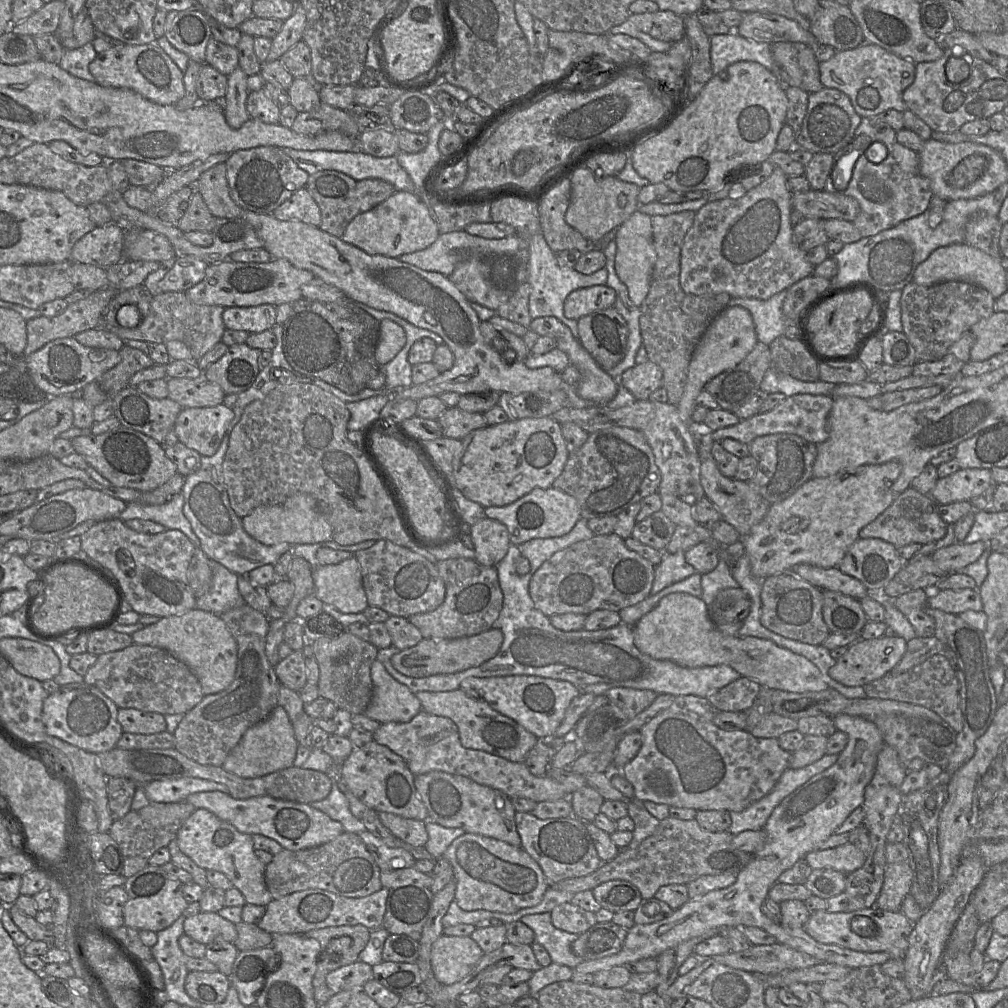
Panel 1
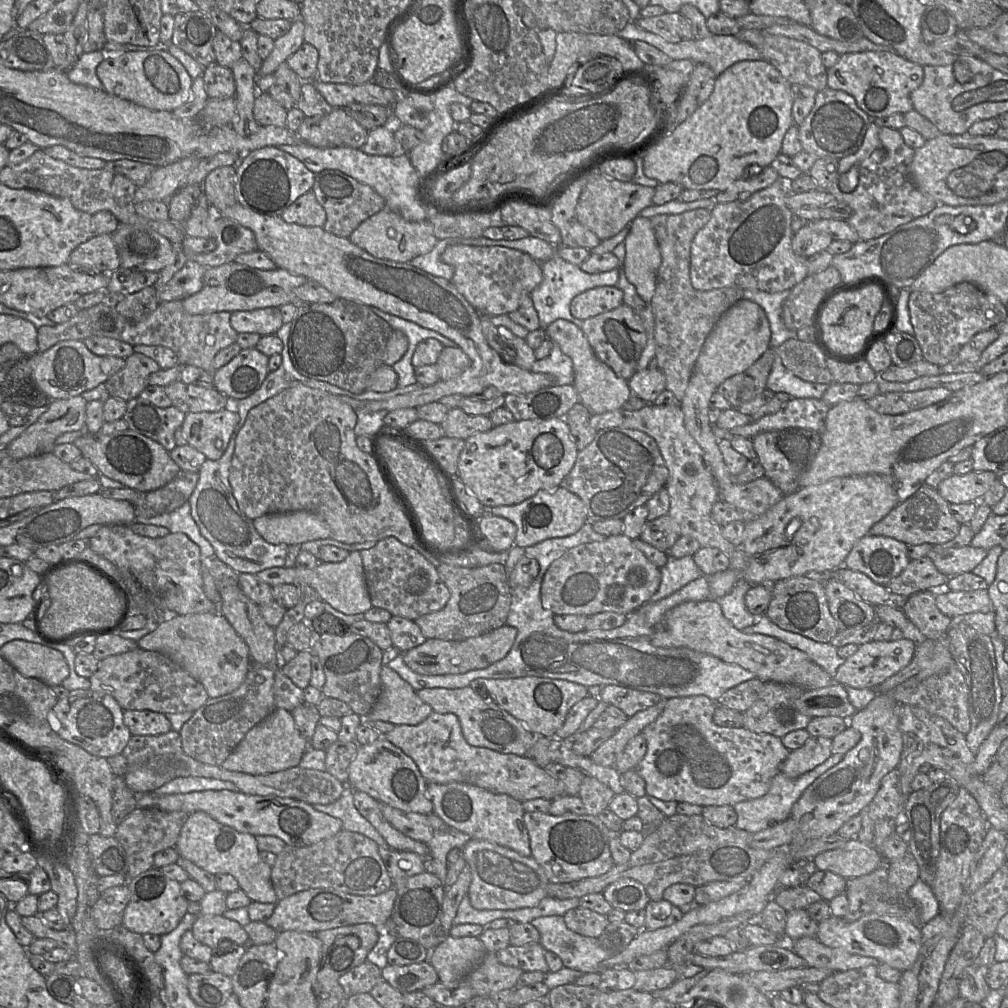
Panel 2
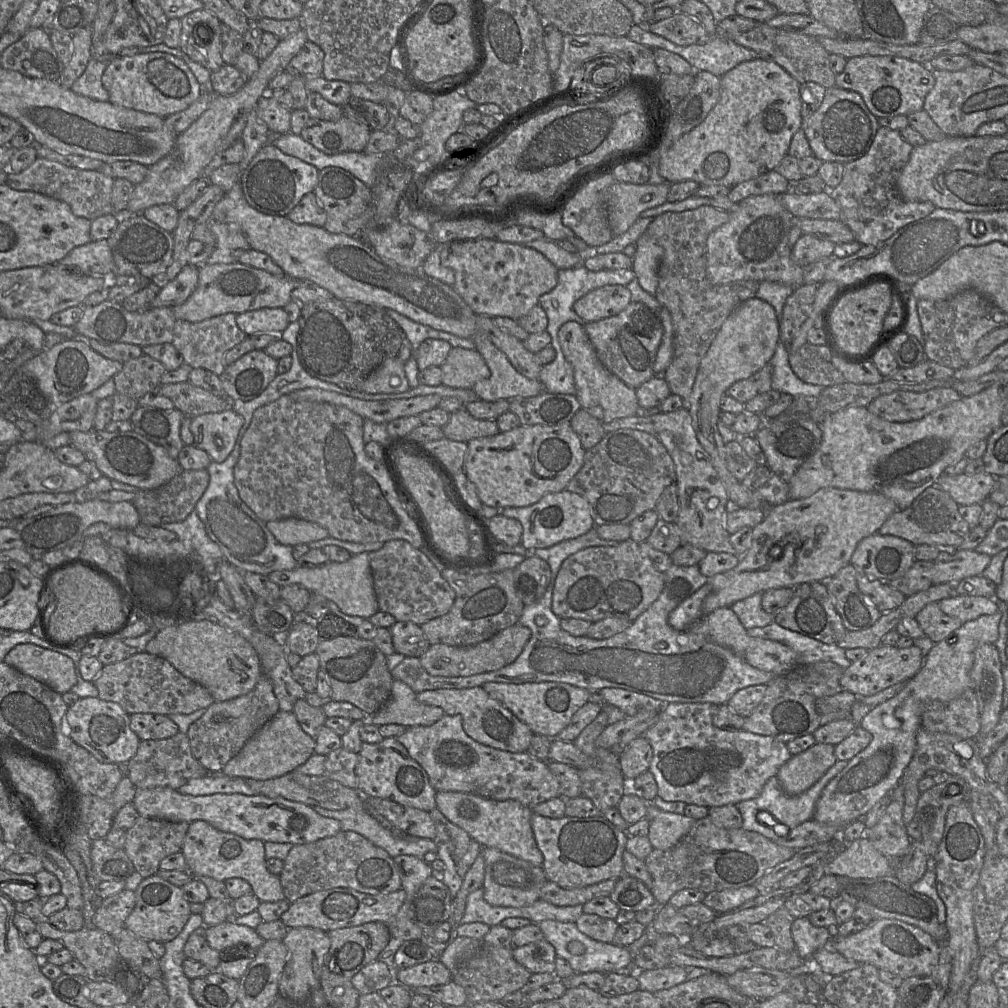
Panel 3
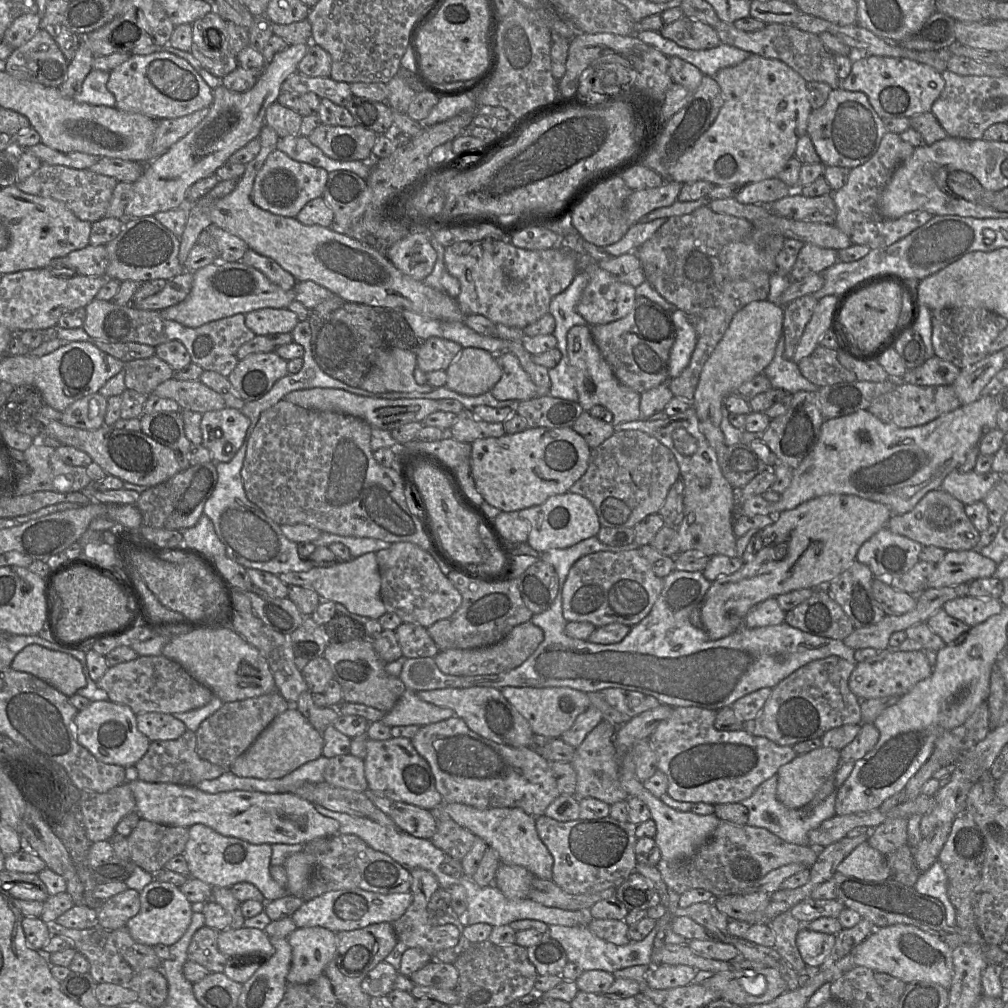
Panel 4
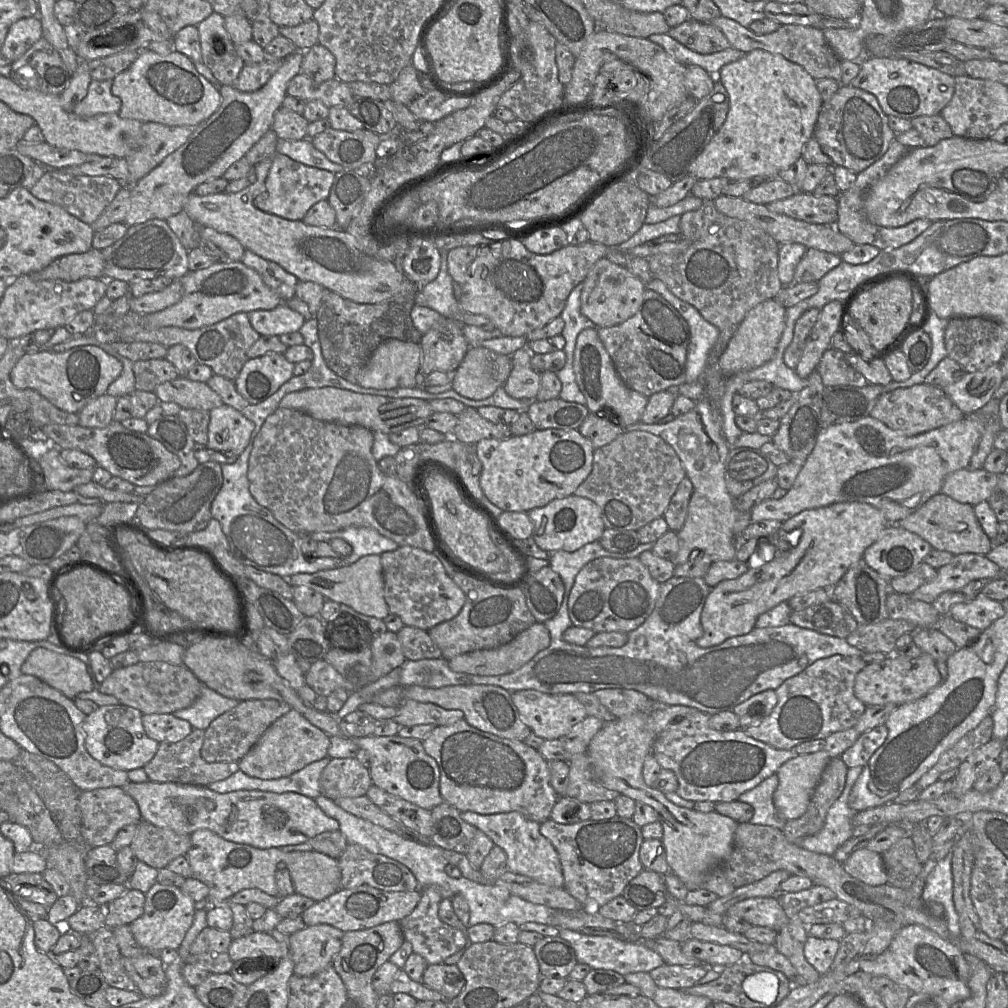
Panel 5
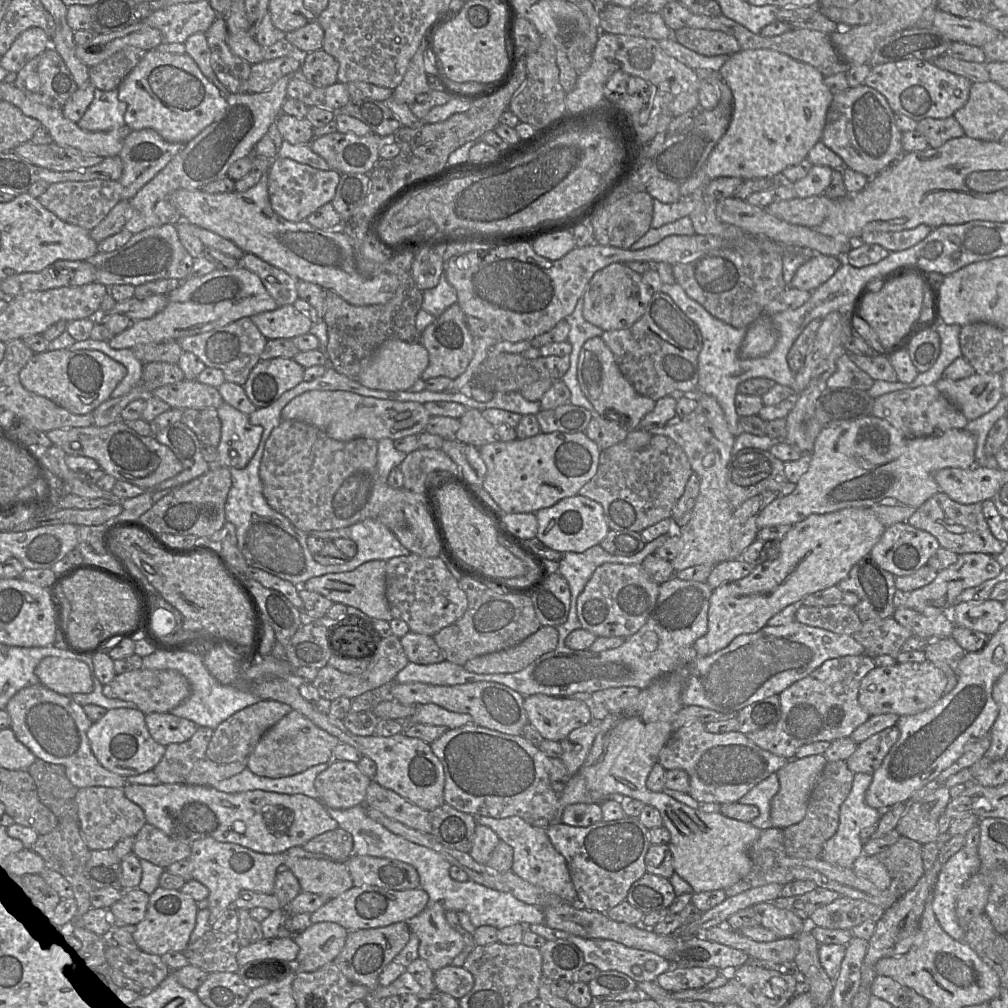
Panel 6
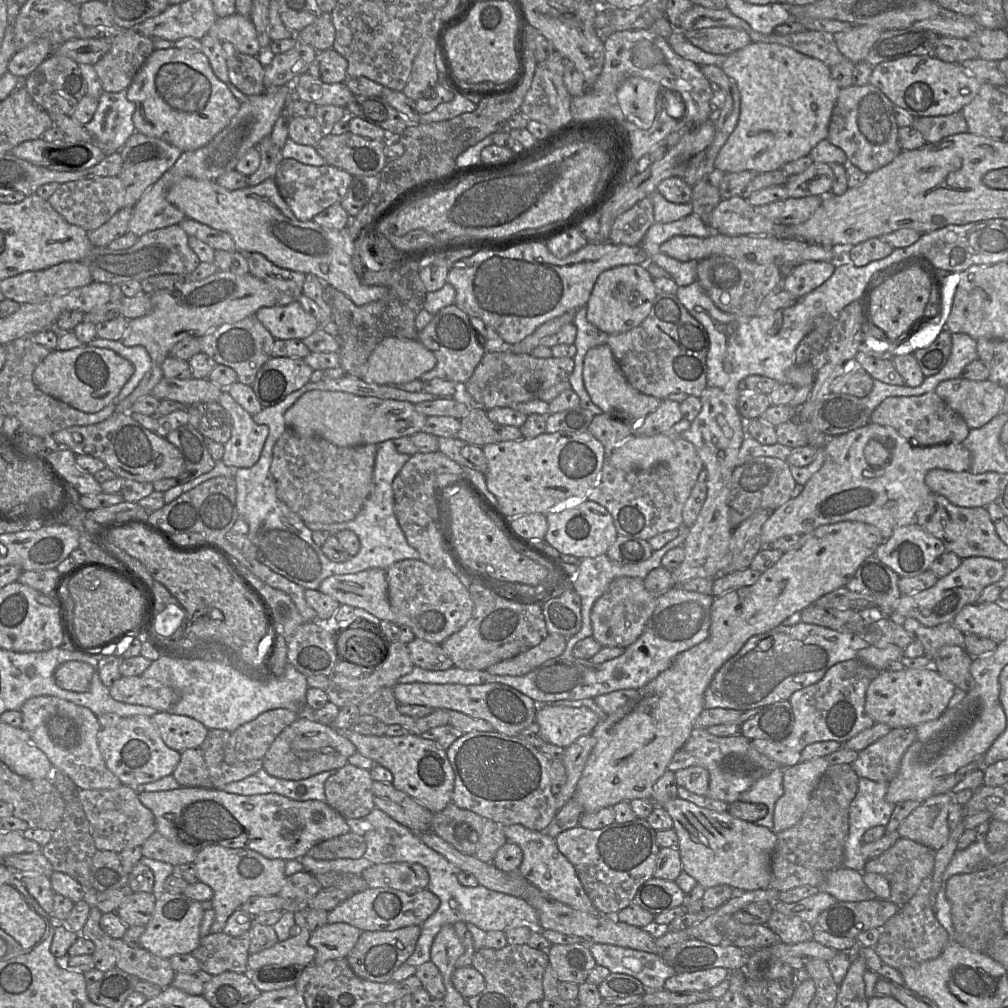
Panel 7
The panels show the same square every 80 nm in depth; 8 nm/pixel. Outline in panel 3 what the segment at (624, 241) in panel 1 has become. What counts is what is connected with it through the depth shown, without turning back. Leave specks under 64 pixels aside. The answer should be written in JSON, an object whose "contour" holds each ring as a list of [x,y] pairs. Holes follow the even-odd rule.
{"contour":[[[645,232],[636,241],[632,270],[640,286],[655,295],[658,285],[658,269],[664,255],[663,248]]]}

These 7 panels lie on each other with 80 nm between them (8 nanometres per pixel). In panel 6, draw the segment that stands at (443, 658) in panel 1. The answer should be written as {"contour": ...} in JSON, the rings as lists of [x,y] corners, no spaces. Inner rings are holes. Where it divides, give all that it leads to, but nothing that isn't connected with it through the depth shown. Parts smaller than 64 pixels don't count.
{"contour":[[[541,626],[518,645],[467,661],[465,670],[477,674],[518,672],[541,655],[556,649],[559,634],[553,626]]]}

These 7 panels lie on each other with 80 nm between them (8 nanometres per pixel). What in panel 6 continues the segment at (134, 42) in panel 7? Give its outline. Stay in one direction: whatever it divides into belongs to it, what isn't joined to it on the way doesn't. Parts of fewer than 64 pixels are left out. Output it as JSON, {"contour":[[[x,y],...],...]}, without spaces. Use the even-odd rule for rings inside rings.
{"contour":[[[133,46],[119,50],[101,63],[89,67],[90,83],[102,91],[118,89],[123,79],[140,62],[146,52]]]}

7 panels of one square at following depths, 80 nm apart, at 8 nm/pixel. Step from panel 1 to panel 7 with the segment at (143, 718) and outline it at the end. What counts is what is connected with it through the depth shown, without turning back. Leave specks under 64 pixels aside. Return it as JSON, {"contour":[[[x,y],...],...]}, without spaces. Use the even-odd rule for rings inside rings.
{"contour":[[[158,711],[150,718],[164,743],[177,751],[199,746],[208,733],[204,724],[189,716]]]}

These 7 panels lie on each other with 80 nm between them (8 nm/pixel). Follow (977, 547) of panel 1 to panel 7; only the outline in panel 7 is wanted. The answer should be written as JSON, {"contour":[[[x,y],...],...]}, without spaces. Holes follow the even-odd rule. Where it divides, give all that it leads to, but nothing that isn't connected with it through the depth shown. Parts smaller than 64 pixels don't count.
{"contour":[[[985,556],[962,559],[957,569],[938,578],[934,586],[913,594],[902,595],[888,618],[899,625],[902,625],[906,618],[914,618],[927,627],[952,623],[956,615],[966,605],[978,603],[984,588],[1000,580],[1005,569],[1006,567],[1001,561]]]}

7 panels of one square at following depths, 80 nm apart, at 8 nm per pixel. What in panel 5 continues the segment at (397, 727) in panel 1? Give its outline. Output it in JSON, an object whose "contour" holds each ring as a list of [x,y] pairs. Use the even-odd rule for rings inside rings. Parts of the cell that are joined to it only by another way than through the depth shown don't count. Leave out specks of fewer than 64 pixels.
{"contour":[[[461,719],[453,724],[435,726],[421,742],[425,752],[439,767],[439,791],[443,801],[460,812],[472,811],[483,815],[519,812],[525,818],[538,823],[550,819],[553,806],[559,798],[551,786],[550,764],[538,750],[524,741],[483,732]]]}

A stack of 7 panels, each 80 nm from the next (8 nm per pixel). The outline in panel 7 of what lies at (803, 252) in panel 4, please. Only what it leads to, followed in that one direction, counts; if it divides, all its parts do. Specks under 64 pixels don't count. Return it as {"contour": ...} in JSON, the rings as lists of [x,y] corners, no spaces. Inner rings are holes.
{"contour":[[[816,261],[796,266],[784,280],[784,289],[802,298],[823,285],[835,272],[838,262]]]}

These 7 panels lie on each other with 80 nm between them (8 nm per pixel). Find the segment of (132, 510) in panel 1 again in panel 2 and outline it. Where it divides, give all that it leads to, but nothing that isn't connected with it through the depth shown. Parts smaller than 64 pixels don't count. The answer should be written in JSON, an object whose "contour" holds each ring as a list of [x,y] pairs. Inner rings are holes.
{"contour":[[[189,502],[178,509],[156,515],[151,518],[136,517],[136,522],[166,527],[173,533],[184,533],[200,548],[201,558],[215,555],[211,543],[201,534],[199,527],[191,515]]]}

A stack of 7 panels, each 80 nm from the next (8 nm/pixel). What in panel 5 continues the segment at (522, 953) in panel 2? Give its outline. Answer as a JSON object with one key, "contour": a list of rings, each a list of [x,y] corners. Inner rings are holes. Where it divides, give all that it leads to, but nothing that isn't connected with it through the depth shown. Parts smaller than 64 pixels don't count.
{"contour":[[[544,936],[533,950],[542,977],[567,979],[578,963],[571,944],[559,936]]]}

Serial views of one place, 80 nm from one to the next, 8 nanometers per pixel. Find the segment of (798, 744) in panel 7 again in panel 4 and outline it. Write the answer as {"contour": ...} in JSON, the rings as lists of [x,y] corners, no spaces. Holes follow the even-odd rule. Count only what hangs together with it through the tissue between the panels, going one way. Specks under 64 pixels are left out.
{"contour":[[[835,655],[814,660],[791,673],[772,688],[772,693],[758,715],[744,722],[743,729],[755,736],[765,737],[782,746],[793,746],[808,739],[821,738],[830,729],[848,724],[861,725],[860,699],[849,689],[848,681],[855,664]]]}

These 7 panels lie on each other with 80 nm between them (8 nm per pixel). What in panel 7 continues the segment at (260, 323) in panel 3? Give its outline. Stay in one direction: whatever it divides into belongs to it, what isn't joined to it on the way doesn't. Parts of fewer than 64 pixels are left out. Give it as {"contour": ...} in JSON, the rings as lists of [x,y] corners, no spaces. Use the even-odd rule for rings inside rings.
{"contour":[[[298,301],[286,306],[275,305],[274,307],[262,307],[256,312],[255,316],[275,340],[303,340],[319,328],[319,323],[316,318],[306,312]]]}

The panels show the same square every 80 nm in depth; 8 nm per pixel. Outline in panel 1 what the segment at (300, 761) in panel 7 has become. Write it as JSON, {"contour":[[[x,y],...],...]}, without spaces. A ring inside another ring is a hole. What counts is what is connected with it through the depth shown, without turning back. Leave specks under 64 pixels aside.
{"contour":[[[277,705],[268,718],[249,728],[226,757],[222,767],[242,778],[256,778],[294,765],[299,743],[285,709]]]}

